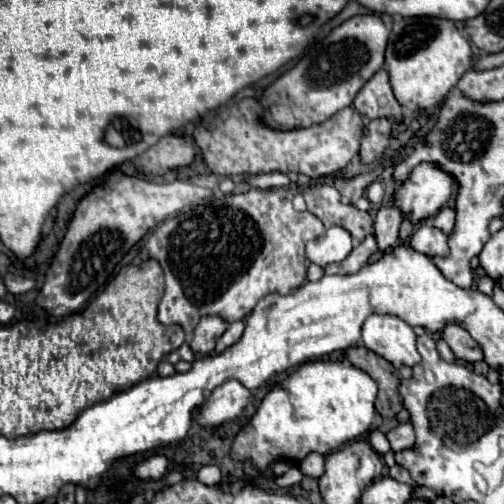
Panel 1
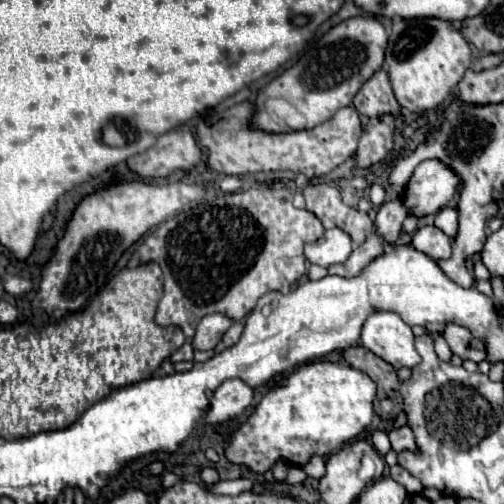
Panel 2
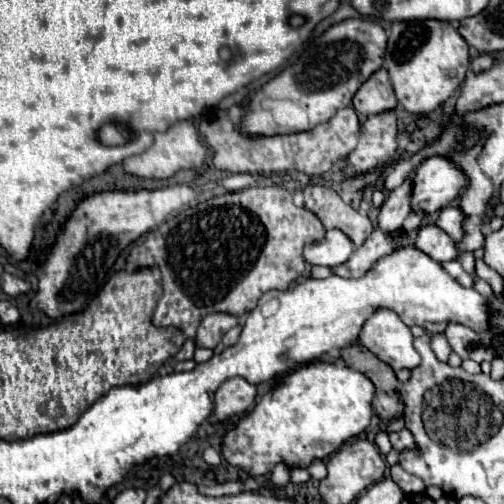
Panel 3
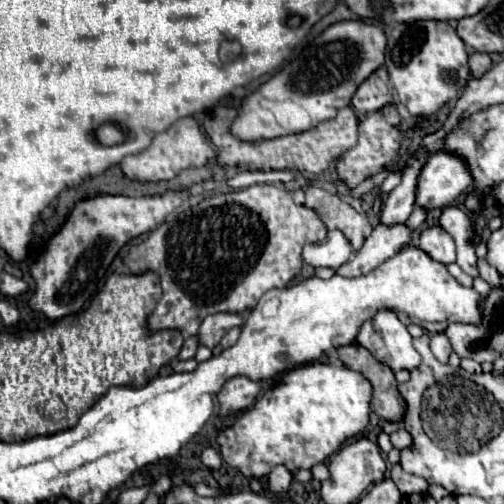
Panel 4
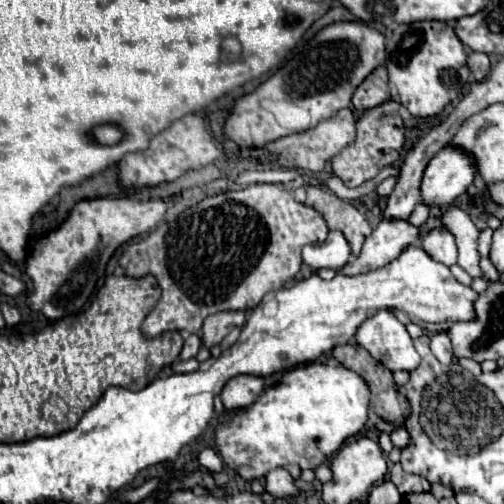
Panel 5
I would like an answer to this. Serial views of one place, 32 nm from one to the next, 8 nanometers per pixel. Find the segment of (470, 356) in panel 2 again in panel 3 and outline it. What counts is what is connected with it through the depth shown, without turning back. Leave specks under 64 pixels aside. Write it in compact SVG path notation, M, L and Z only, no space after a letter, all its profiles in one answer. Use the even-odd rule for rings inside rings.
M448 324L444 336L448 338L448 344L460 358L472 358L476 362L494 360L492 332L476 334L470 328L464 328L460 324Z

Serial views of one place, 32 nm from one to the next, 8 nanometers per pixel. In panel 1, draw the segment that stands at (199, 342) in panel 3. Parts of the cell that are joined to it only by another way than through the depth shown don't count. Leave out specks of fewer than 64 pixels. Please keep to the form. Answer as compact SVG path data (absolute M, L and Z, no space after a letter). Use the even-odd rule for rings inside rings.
M206 316L200 320L200 324L194 328L194 338L190 340L190 350L194 354L210 354L216 346L216 340L222 336L222 332L228 328L228 324L216 316Z

